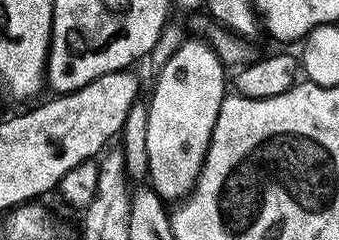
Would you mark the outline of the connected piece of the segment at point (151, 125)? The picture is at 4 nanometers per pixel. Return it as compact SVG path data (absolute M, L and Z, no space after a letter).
M193 37L182 43L166 59L166 64L158 71L158 84L148 98L148 183L152 190L164 201L181 201L190 194L206 156L206 150L220 113L220 105L228 94L228 71L210 44Z

